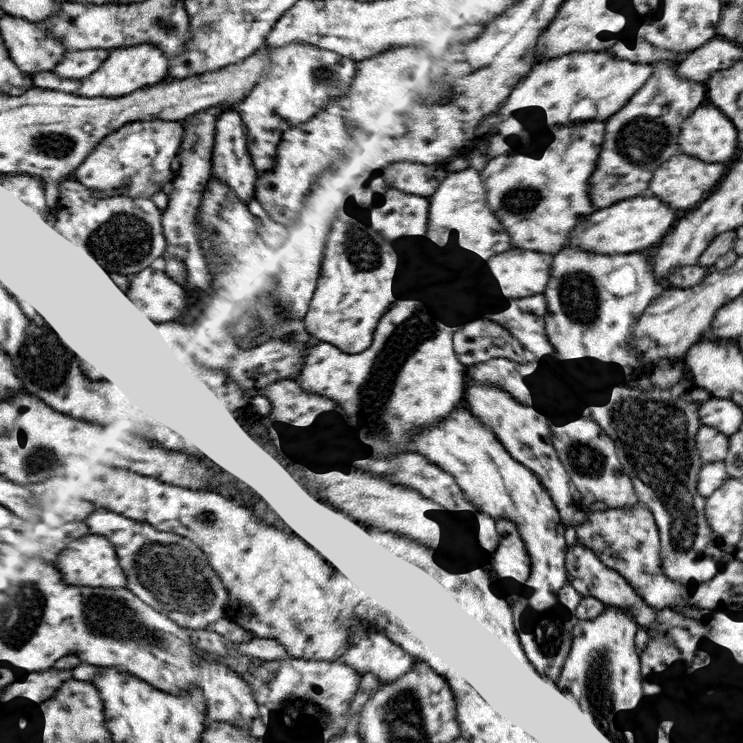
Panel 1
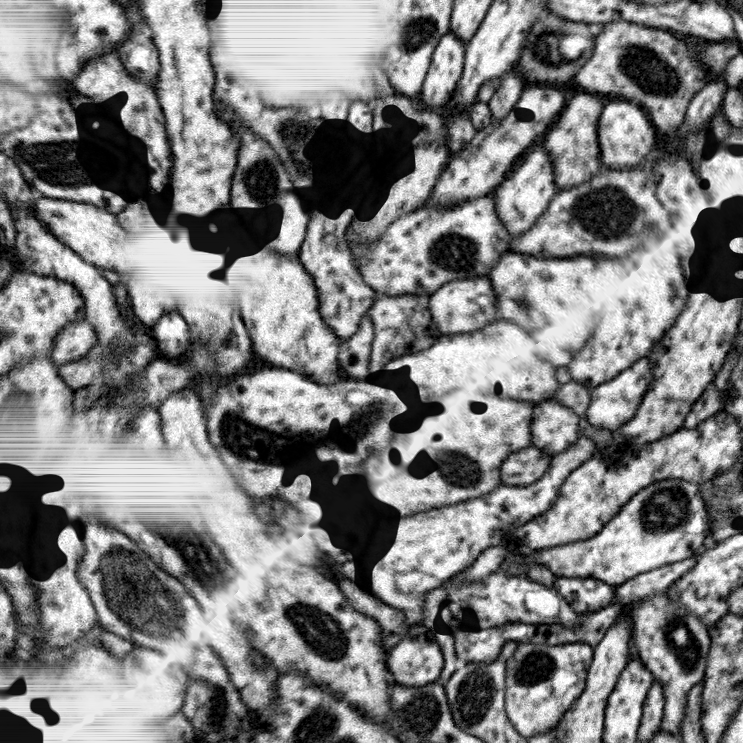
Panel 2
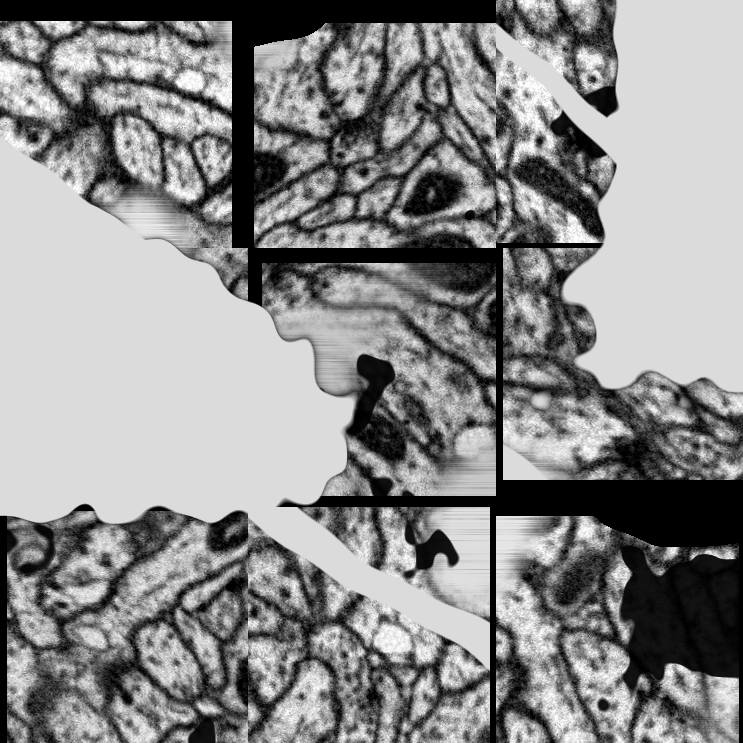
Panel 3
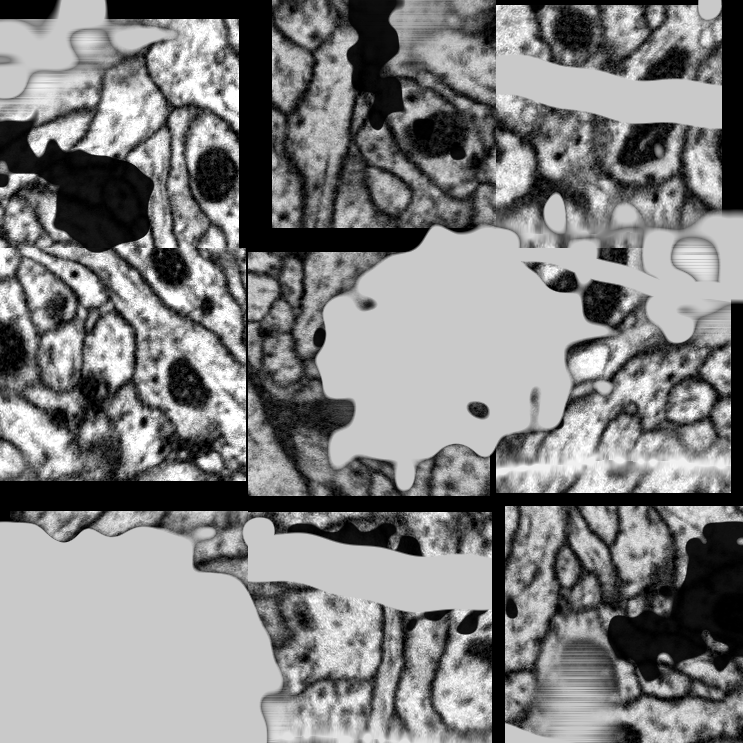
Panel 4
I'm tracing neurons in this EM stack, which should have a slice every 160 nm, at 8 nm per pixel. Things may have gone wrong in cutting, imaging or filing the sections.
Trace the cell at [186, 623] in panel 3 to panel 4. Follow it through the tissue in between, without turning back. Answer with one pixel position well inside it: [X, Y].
[60, 357]

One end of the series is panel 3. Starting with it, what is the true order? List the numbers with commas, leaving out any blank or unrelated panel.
3, 4, 2, 1

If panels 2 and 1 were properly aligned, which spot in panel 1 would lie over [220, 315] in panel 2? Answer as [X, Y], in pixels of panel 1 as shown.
[506, 480]

